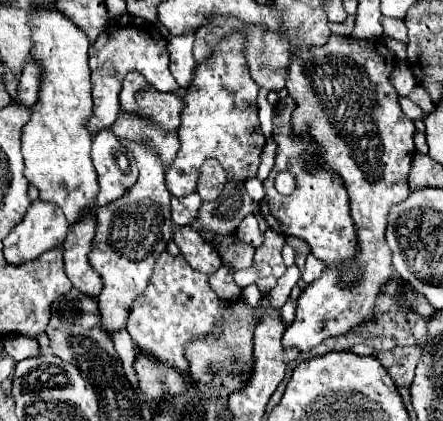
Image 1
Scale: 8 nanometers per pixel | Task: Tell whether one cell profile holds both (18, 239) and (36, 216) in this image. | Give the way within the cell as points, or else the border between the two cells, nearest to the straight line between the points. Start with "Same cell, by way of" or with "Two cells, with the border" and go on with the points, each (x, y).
Same cell, by way of (34, 240)

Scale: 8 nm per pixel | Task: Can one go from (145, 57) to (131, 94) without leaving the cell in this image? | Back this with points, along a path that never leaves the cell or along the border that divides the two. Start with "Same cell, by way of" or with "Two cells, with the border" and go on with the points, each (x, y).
Two cells, with the border (120, 113), (119, 94), (122, 90), (122, 83), (127, 74), (130, 74), (132, 71), (143, 74), (159, 92), (181, 92)

